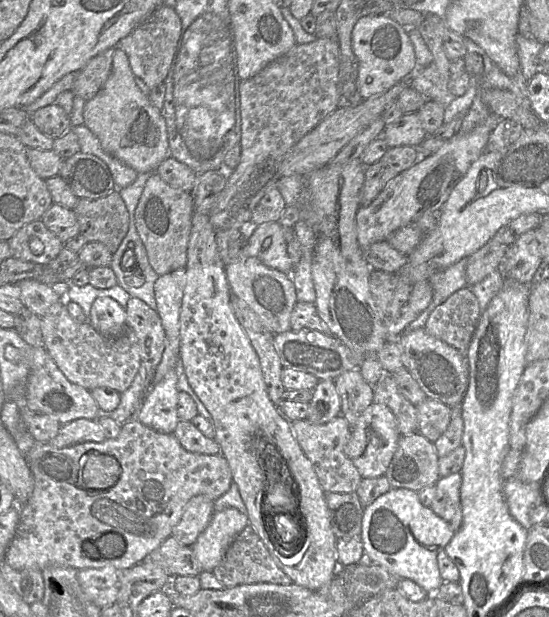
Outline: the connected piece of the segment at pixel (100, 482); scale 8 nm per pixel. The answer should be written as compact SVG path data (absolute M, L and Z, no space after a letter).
M91 451L80 460L83 481L88 488L106 489L114 485L121 474L121 467L115 457Z

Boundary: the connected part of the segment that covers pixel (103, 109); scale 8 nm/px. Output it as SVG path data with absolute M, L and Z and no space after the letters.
M116 48L112 60L111 73L90 100L87 100L83 110L84 125L97 137L102 148L139 173L156 173L157 167L169 157L169 142L165 118L137 86L135 76L130 67L126 53Z

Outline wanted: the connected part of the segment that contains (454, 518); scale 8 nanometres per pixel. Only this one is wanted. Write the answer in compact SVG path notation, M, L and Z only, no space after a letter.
M461 471L446 477L441 477L437 483L436 495L430 508L441 517L456 532L462 524L462 509L460 502Z

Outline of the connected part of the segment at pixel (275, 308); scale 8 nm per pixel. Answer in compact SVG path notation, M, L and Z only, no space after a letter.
M241 251L225 270L231 293L243 300L273 334L290 330L291 314L298 302L291 274L269 268L257 258L242 255Z

